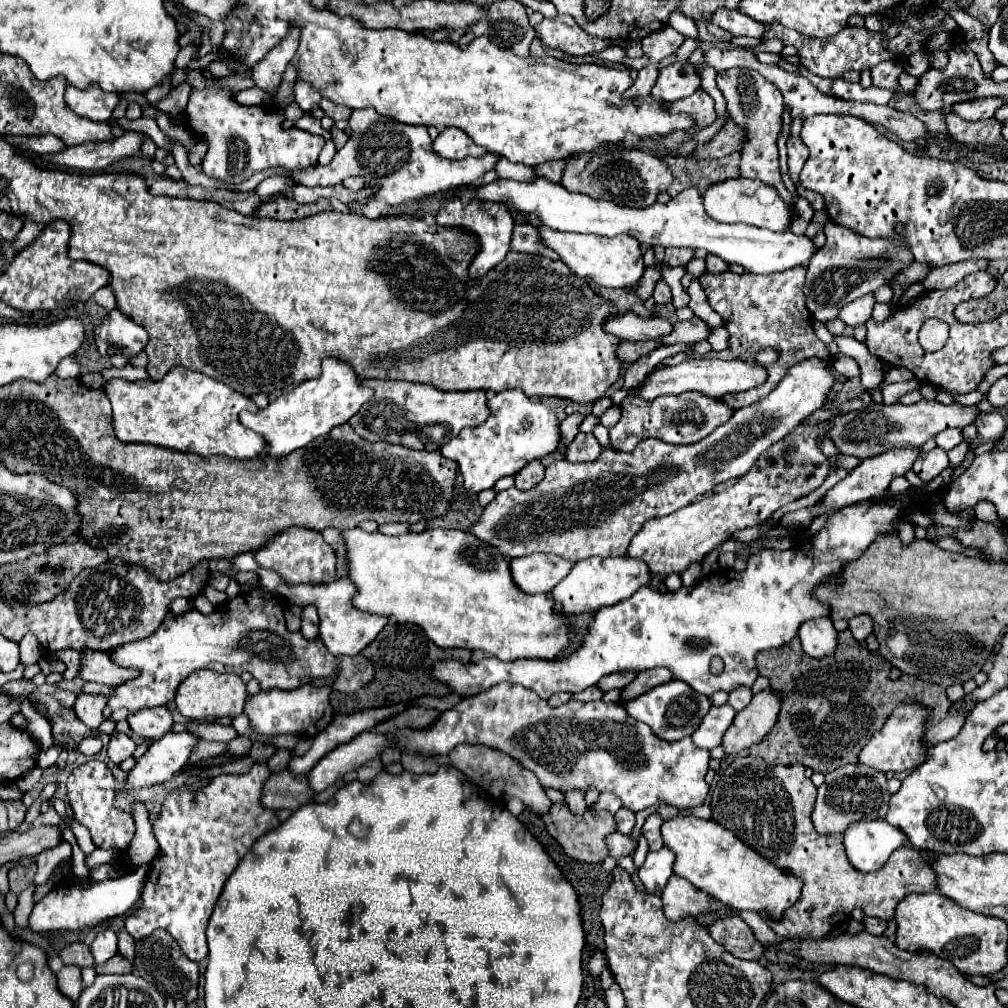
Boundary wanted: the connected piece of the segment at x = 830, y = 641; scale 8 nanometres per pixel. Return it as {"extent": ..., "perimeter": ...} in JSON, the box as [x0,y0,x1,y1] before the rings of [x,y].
{"extent":[798,616,836,658],"perimeter":[[[828,616],[806,620],[798,630],[798,638],[802,650],[812,658],[828,656],[836,650],[836,630]]]}

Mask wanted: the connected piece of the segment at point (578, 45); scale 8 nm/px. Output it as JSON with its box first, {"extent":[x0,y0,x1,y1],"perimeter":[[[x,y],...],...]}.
{"extent":[536,16,610,56],"perimeter":[[[558,16],[554,20],[544,18],[536,26],[536,34],[546,46],[558,48],[572,56],[584,56],[584,54],[594,56],[610,46],[610,40],[596,38],[586,30],[582,30],[572,16]]]}

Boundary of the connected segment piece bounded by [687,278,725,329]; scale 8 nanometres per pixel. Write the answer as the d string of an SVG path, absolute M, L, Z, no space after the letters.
M694 278L691 281L687 288L687 292L690 296L688 307L696 316L701 318L712 329L724 326L725 322L723 318L708 304L707 296L698 278Z

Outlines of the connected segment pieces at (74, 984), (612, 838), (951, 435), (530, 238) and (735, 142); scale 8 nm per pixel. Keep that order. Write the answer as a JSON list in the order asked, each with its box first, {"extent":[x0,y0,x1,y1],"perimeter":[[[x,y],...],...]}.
[{"extent":[56,966,84,1002],"perimeter":[[[64,966],[56,976],[58,976],[60,992],[76,1002],[84,990],[82,978],[80,978],[80,968],[78,966]]]},{"extent":[604,832,636,858],"perimeter":[[[612,832],[604,838],[606,842],[606,848],[608,848],[608,854],[614,856],[614,858],[620,858],[620,856],[630,856],[636,848],[636,842],[626,836],[626,834],[620,834],[620,832]]]},{"extent":[936,428,962,452],"perimeter":[[[958,428],[946,429],[943,432],[940,432],[940,434],[936,434],[936,444],[946,452],[961,442],[962,430],[958,430]]]},{"extent":[512,224,556,260],"perimeter":[[[524,224],[524,232],[516,232],[512,236],[512,250],[514,252],[528,252],[528,254],[542,254],[548,256],[552,260],[556,260],[556,252],[552,248],[548,248],[538,234],[538,228],[532,224]]]},{"extent":[688,120,744,160],"perimeter":[[[728,120],[716,132],[716,136],[710,142],[706,142],[702,146],[696,146],[696,150],[688,158],[694,158],[694,160],[710,160],[710,158],[728,156],[728,154],[740,150],[740,136],[744,136],[740,132],[740,128],[736,128],[736,124],[732,120]]]}]

